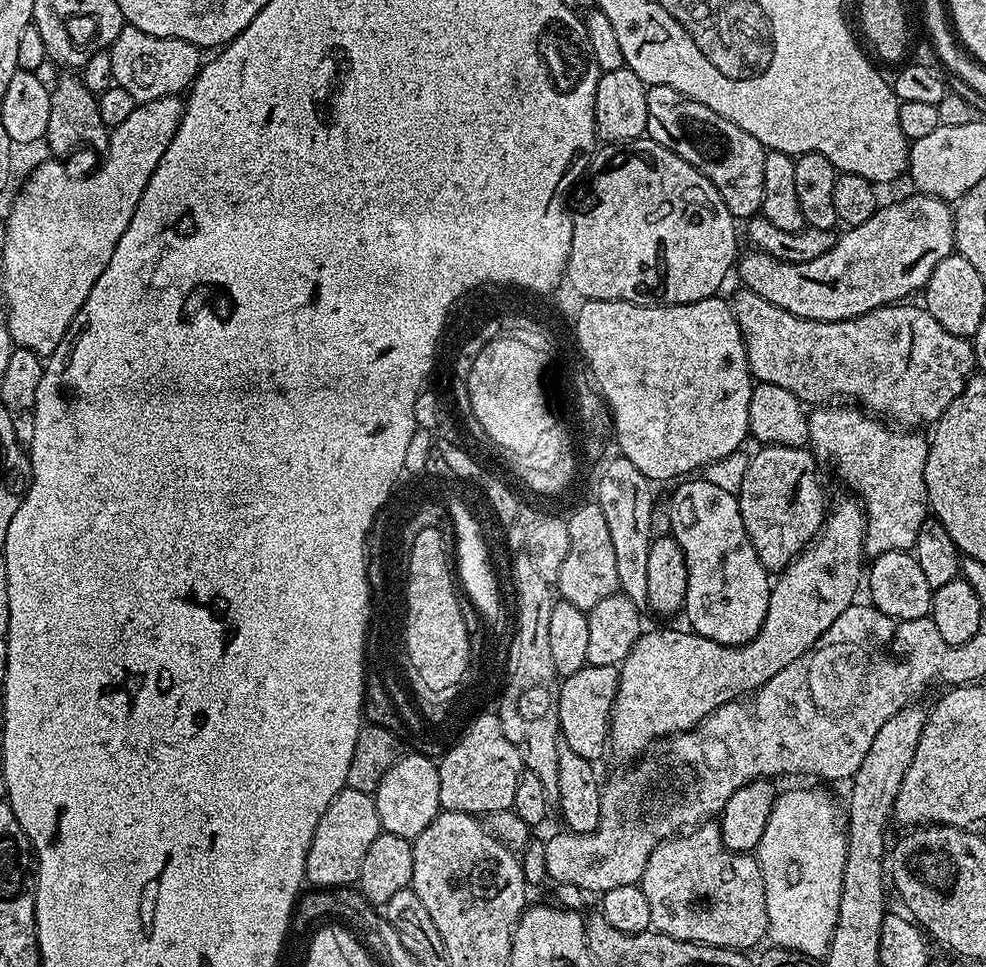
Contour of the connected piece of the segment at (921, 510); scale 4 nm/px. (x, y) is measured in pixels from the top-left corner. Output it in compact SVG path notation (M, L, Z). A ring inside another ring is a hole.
M844 402L816 406L808 412L808 444L817 465L836 468L837 478L862 501L864 551L869 557L909 551L922 522L929 519L924 477L929 441L920 434L916 430L901 430Z

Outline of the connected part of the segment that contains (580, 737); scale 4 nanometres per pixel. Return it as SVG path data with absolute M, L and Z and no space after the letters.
M585 664L582 670L563 677L558 687L558 722L562 743L574 754L582 754L585 762L596 760L609 747L608 723L612 717L612 703L616 700L620 673L617 666Z

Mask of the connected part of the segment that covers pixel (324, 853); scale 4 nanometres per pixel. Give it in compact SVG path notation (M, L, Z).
M345 786L336 795L334 802L326 806L314 830L304 871L307 883L317 889L355 885L360 878L362 858L366 858L366 850L370 850L370 842L374 842L374 838L379 836L381 831L373 793Z

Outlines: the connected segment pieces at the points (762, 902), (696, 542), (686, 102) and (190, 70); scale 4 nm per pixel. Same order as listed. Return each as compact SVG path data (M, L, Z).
M719 823L698 824L683 834L663 840L654 854L650 854L650 862L646 862L646 870L642 870L639 886L642 894L646 894L646 902L650 902L652 928L670 938L719 948L752 950L748 948L767 937L766 890L760 862L755 855L730 851L722 842Z
M688 478L683 482L677 483L676 488L672 492L672 496L668 500L670 506L670 522L672 523L671 536L676 539L678 546L682 546L682 554L686 558L686 570L688 571L688 585L686 586L686 598L684 599L684 606L682 609L683 615L688 615L691 631L710 638L719 644L727 644L735 646L737 644L745 644L753 640L756 635L762 630L762 622L766 618L766 610L768 609L768 593L770 591L770 573L767 568L762 566L762 562L756 557L754 546L750 542L750 538L746 534L746 530L742 526L742 514L740 507L736 501L735 495L726 490L721 490L719 486L708 484L703 478L692 480L696 478Z
M651 85L646 94L648 111L647 135L654 142L666 146L678 158L690 162L718 190L726 210L735 216L737 221L744 222L757 215L762 206L762 162L766 151L764 145L746 134L742 126L734 126L730 118L714 114L710 106L694 102L670 86Z
M125 23L118 38L114 38L110 51L114 83L134 94L137 102L187 93L202 67L202 52L195 44L146 34L146 30L138 30L130 23Z

